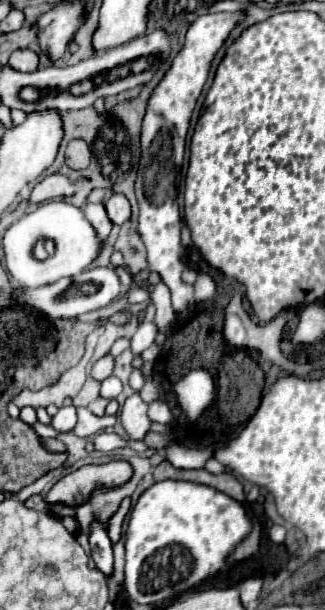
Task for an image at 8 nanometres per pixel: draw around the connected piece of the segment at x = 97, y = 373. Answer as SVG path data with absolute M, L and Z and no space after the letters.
M106 354L102 356L94 366L92 366L92 378L94 380L106 380L112 372L114 372L114 356L112 354Z

